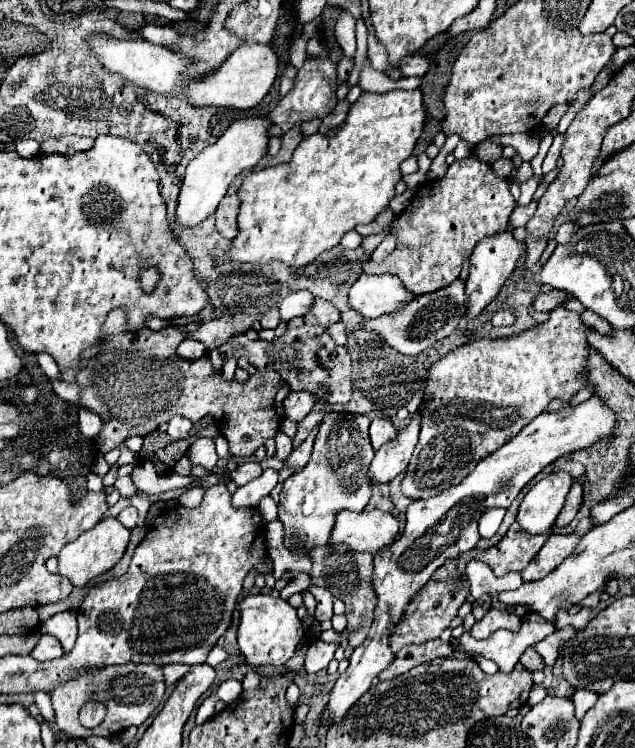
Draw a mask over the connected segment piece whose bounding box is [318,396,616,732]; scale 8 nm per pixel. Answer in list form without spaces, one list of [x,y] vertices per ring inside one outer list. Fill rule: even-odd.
[[[598,396],[588,398],[578,406],[568,406],[560,412],[542,412],[536,416],[518,436],[514,436],[508,444],[498,448],[494,454],[480,460],[470,476],[466,476],[460,484],[450,486],[440,496],[430,500],[416,500],[406,510],[406,526],[404,534],[396,538],[390,548],[382,548],[374,556],[374,592],[378,596],[378,604],[374,610],[372,628],[350,656],[350,666],[344,674],[340,674],[336,686],[330,692],[326,712],[328,722],[318,718],[318,730],[328,732],[334,726],[344,724],[346,714],[352,704],[368,692],[372,680],[394,660],[394,654],[388,648],[390,628],[400,620],[404,606],[410,598],[430,580],[434,570],[442,566],[450,558],[460,558],[464,552],[476,548],[480,534],[476,532],[478,520],[482,512],[488,508],[508,508],[518,492],[550,462],[568,452],[576,452],[592,446],[596,440],[612,434],[616,426],[614,412],[604,406]]]

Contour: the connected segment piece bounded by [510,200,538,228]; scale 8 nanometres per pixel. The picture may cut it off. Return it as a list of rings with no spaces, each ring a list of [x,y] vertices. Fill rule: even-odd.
[[[532,200],[528,206],[516,206],[514,208],[514,212],[512,212],[512,216],[510,216],[510,224],[514,226],[514,228],[518,228],[518,226],[526,226],[526,222],[534,216],[534,212],[536,212],[536,200]]]

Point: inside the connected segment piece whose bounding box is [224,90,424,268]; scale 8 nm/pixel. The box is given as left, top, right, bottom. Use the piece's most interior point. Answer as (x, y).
(292, 212)

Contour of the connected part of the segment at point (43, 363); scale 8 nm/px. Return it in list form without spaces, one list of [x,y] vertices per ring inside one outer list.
[[[36,354],[36,358],[38,358],[38,364],[40,364],[42,372],[44,372],[52,382],[60,382],[60,380],[62,380],[56,362],[54,362],[48,354]]]

